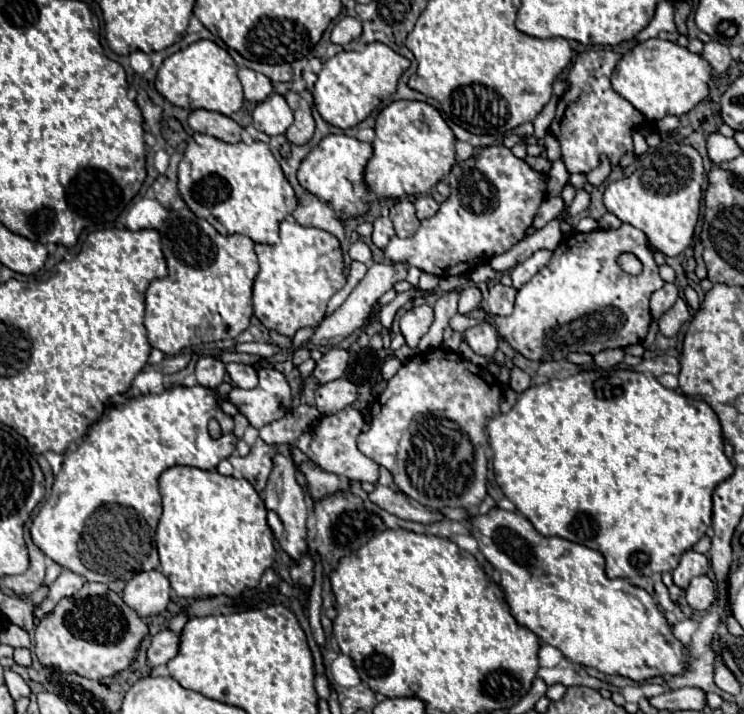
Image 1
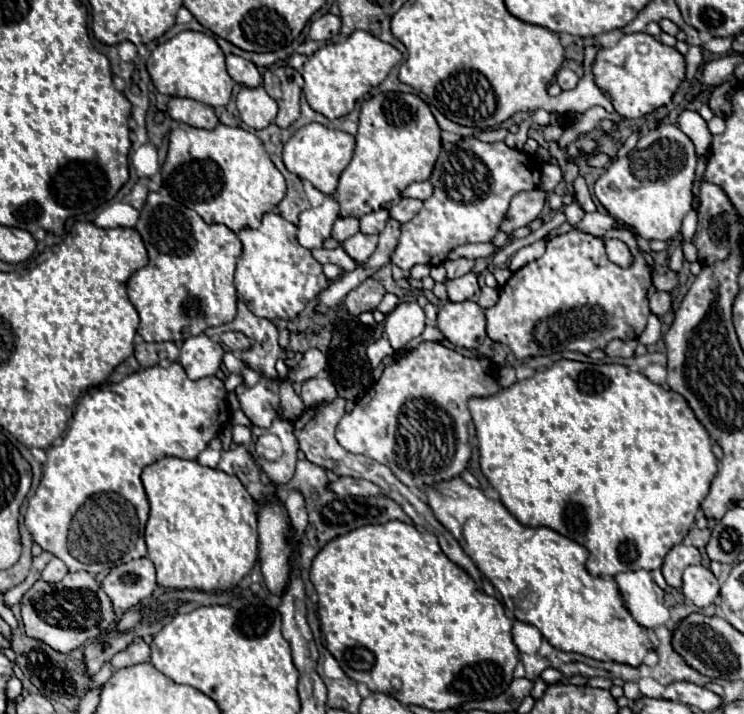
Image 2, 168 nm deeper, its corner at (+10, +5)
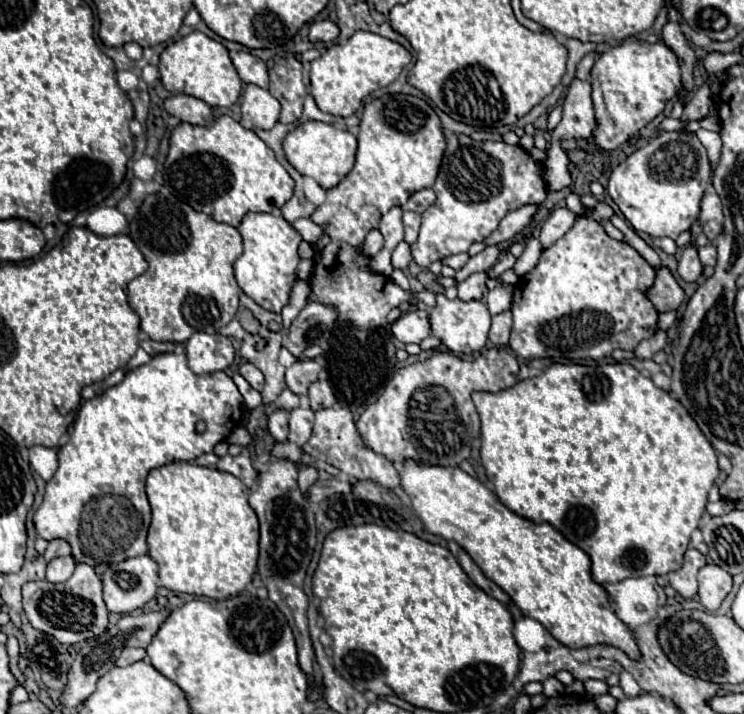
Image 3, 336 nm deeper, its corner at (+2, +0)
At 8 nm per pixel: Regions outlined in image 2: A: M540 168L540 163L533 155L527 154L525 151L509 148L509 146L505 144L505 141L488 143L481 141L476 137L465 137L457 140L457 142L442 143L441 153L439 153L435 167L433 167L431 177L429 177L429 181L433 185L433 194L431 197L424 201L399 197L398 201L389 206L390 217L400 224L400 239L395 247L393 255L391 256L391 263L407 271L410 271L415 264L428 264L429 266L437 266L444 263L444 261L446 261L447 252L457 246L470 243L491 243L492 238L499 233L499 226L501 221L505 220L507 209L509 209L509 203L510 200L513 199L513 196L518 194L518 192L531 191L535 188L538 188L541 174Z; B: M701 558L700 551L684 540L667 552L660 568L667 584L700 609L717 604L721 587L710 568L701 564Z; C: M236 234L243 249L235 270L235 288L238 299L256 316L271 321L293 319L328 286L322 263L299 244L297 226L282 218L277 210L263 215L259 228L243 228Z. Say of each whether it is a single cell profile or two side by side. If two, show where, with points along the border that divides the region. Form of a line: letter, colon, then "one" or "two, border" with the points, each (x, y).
A: two, border (423, 201), (420, 210), (400, 225)
B: two, border (700, 563), (691, 564), (682, 573), (680, 591)
C: one

